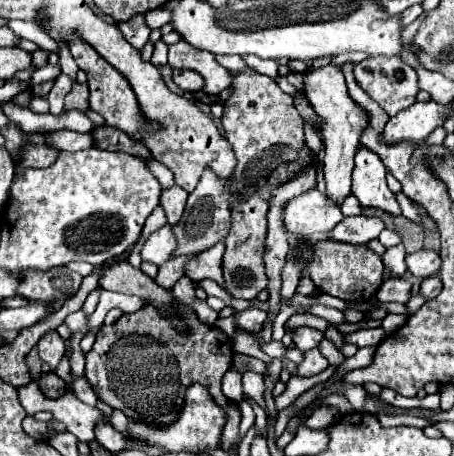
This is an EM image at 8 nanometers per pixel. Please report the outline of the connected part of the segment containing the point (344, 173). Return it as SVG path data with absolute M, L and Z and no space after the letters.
M325 65L325 67L309 67L303 73L303 91L313 105L315 113L321 119L321 137L325 143L325 157L323 157L323 173L327 181L329 199L333 203L343 203L343 199L351 193L351 171L353 171L353 157L359 143L359 137L367 125L367 113L355 105L355 101L349 97L343 73L337 65Z

